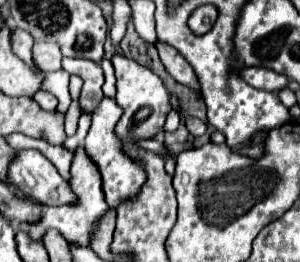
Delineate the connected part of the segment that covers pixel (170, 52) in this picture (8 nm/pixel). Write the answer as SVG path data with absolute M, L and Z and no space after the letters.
M155 42L155 46L157 46L159 56L161 56L161 62L163 62L165 68L169 70L169 74L171 74L177 82L187 84L187 86L193 86L195 92L201 94L199 84L195 84L195 80L193 80L193 78L197 78L195 72L193 72L193 66L191 66L173 46L167 46L167 44L163 44L163 42Z

